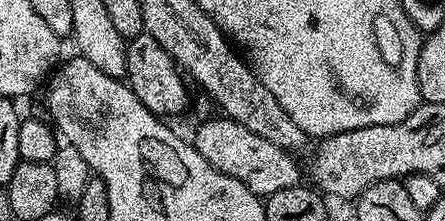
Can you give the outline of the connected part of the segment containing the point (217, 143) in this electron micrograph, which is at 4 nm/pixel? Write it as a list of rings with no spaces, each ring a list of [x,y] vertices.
[[[223,114],[217,115],[216,120],[207,120],[195,132],[193,143],[195,149],[221,174],[229,174],[229,178],[237,178],[251,191],[254,196],[266,198],[277,194],[277,190],[296,187],[300,183],[299,168],[290,151],[281,146],[273,146],[266,138],[253,134],[240,122],[235,122]]]

